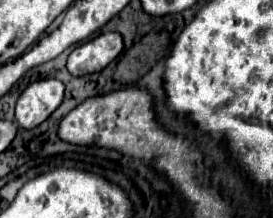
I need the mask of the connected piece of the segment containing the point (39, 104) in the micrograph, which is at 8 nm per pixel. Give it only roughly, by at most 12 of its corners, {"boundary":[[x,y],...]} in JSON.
{"boundary":[[56,78],[30,84],[16,102],[20,128],[36,128],[62,104]]}

